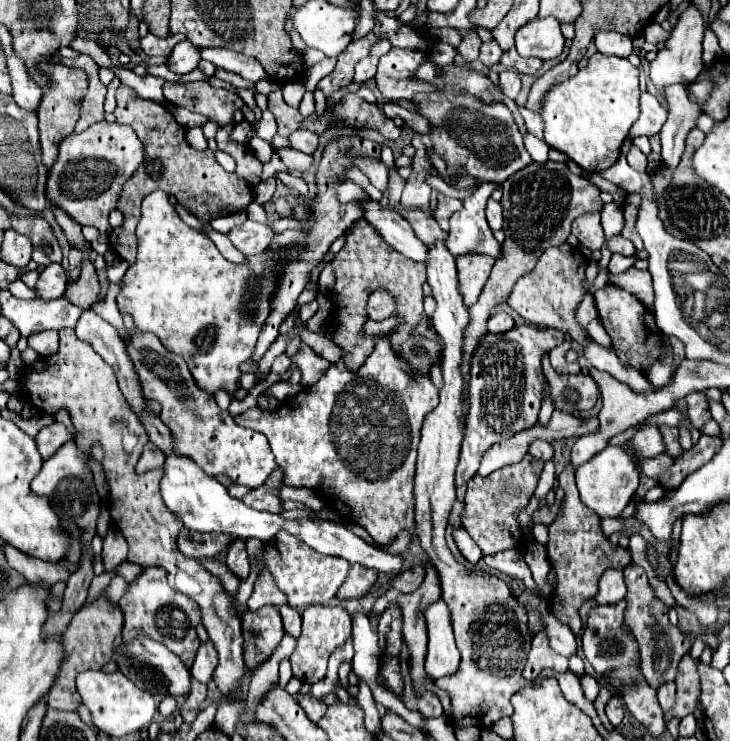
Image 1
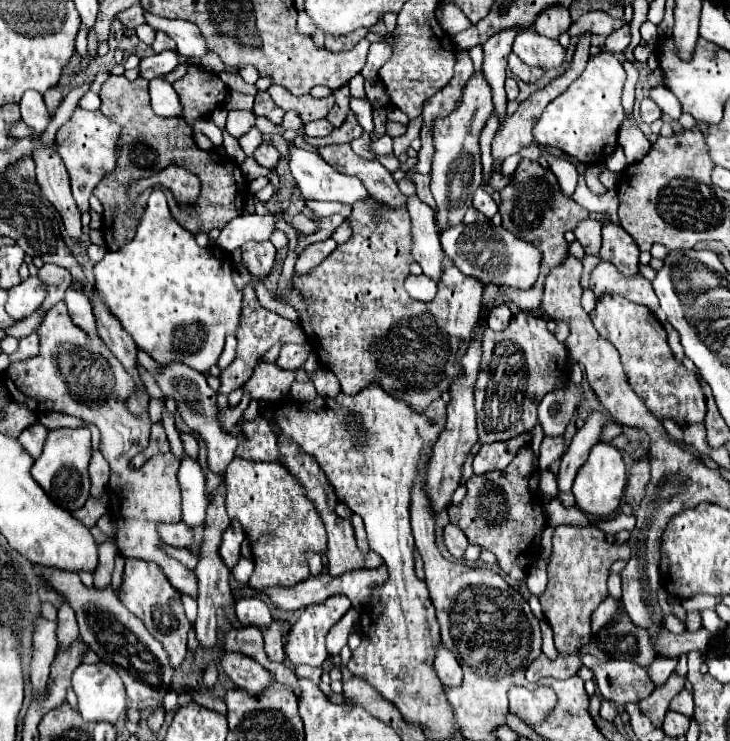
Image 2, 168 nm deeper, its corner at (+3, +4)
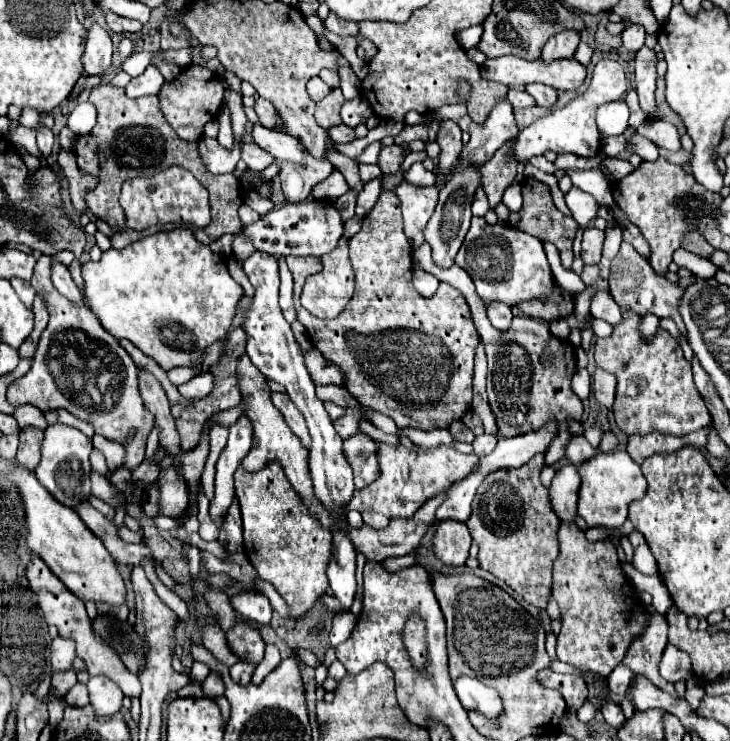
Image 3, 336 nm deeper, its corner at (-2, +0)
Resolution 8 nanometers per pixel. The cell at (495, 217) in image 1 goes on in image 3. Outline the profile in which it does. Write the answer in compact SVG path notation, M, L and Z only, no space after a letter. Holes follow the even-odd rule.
M483 189L477 191L477 195L475 195L475 199L473 199L473 207L471 207L471 211L473 211L473 215L479 215L479 217L483 217L483 215L489 211L487 195L485 195Z

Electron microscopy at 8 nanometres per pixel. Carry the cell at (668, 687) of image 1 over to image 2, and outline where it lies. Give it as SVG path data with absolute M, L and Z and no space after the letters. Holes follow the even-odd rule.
M660 657L648 667L648 675L650 675L650 679L654 681L656 687L662 687L668 681L672 671L676 669L676 663L678 663L678 659L662 659Z

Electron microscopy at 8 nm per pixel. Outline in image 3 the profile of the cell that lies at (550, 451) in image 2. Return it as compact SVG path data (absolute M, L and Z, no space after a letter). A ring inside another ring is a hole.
M573 435L571 441L569 441L569 445L567 445L567 455L565 455L565 457L567 457L573 465L581 465L583 461L595 457L597 453L599 453L599 449L591 447L587 439L583 439L583 437L579 437L579 435Z

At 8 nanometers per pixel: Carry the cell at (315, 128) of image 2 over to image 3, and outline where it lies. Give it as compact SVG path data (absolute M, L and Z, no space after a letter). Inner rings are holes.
M337 125L337 127L331 127L329 129L329 135L333 139L333 143L347 143L347 141L355 141L355 131L347 125Z

